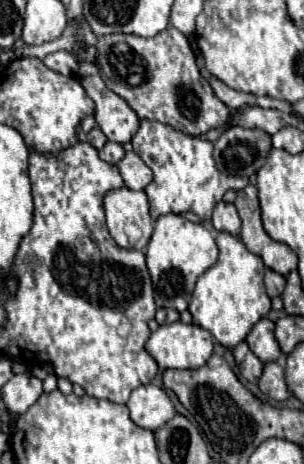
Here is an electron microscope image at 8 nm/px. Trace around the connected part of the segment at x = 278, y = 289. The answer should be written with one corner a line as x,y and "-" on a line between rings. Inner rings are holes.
266,270
266,276
264,276
264,284
266,284
266,292
270,298
274,296
280,296
284,286
286,286
286,278
274,270

